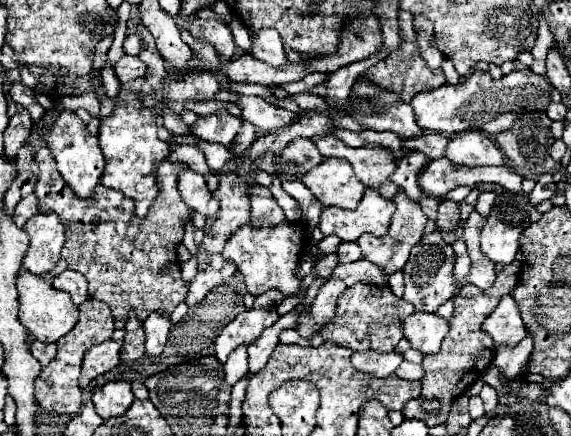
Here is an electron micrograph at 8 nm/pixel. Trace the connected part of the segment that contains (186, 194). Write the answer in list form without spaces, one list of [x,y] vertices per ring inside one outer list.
[[[184,167],[178,175],[178,191],[182,195],[182,199],[194,207],[198,213],[202,215],[214,215],[220,205],[218,199],[214,197],[214,193],[208,189],[204,175],[192,171],[190,167]]]

